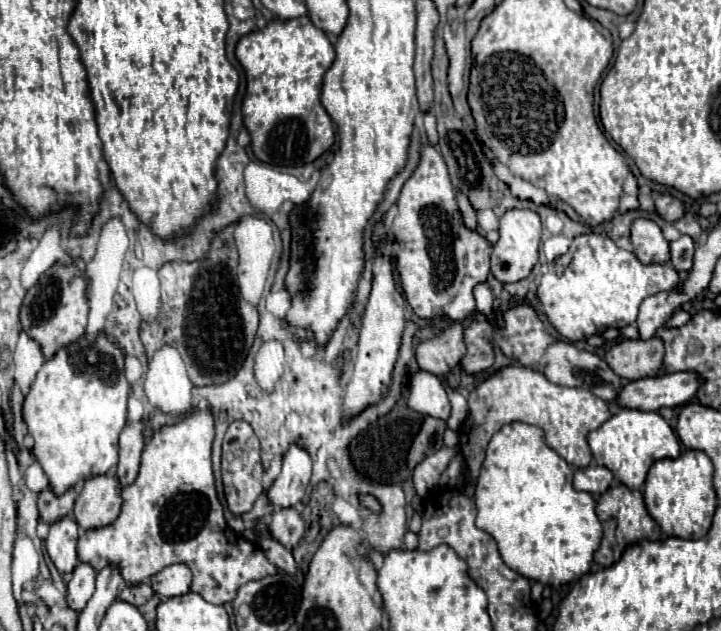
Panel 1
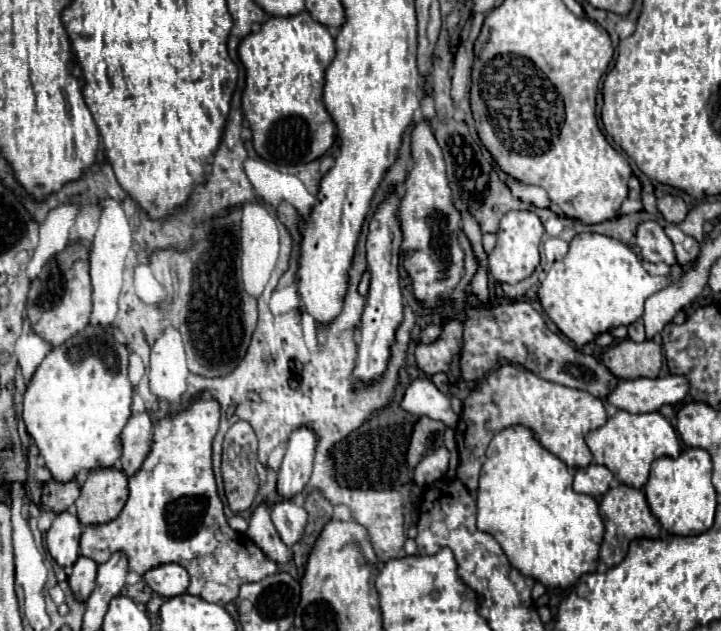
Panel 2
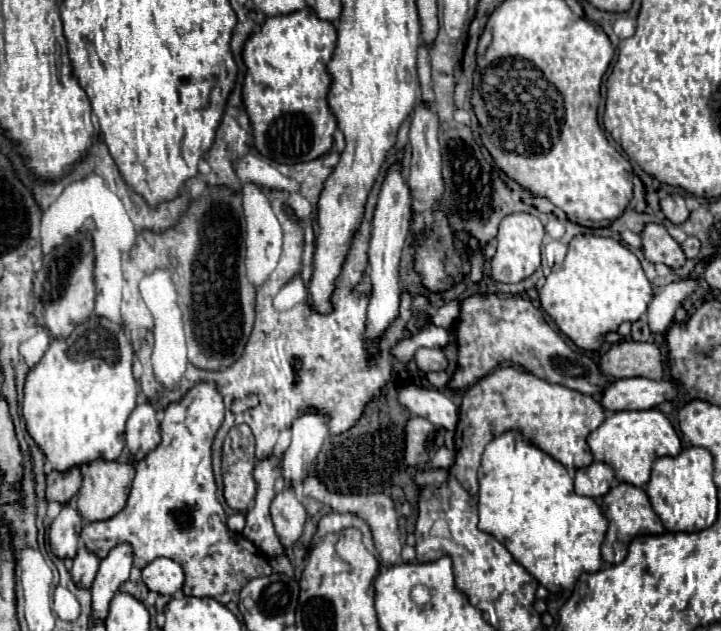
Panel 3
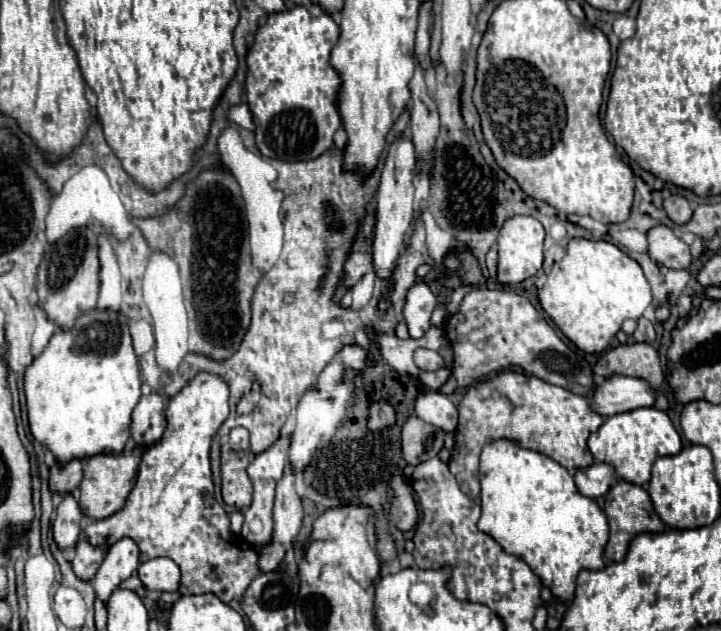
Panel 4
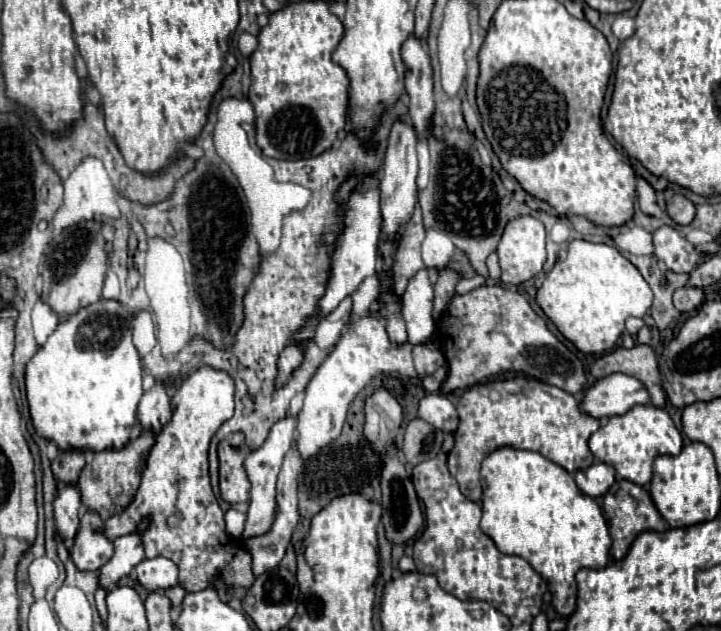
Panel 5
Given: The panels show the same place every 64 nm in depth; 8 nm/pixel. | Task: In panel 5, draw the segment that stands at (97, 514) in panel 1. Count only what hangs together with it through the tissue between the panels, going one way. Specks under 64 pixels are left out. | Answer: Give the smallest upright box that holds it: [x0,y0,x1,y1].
[78,432,156,518]

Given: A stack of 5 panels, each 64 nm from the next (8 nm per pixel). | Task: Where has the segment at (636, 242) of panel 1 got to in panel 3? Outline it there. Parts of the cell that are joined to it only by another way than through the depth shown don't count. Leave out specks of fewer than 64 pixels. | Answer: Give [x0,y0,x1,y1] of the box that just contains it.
[640,224,686,268]

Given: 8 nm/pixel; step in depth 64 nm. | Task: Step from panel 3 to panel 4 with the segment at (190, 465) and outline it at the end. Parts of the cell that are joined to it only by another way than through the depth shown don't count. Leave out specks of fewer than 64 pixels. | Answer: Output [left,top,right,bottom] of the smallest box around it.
[82,372,262,604]

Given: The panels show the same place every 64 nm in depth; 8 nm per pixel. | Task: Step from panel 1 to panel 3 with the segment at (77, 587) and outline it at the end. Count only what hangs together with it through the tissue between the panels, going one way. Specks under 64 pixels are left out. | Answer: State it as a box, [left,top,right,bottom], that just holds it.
[72,546,100,588]

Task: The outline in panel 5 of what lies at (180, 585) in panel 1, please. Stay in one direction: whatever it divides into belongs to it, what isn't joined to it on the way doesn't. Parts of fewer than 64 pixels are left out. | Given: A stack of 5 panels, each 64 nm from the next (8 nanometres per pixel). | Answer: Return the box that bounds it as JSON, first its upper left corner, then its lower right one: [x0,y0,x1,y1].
[136,556,178,592]

